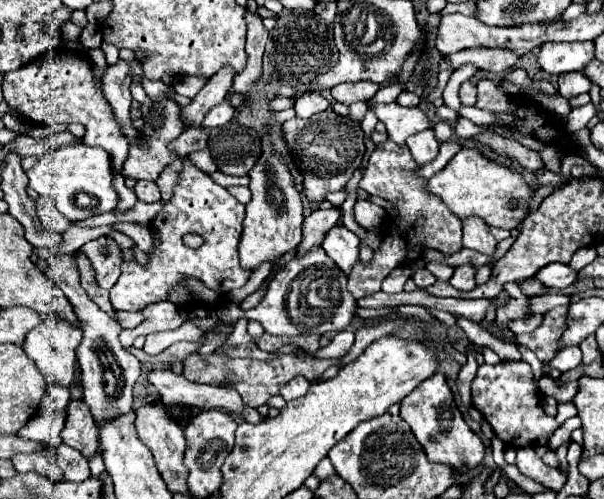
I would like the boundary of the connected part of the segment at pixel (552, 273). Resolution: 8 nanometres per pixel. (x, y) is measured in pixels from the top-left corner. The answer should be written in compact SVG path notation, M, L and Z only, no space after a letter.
M549 263L535 275L535 279L549 289L565 289L575 281L575 277L577 277L577 271L573 271L569 265L563 265L563 263Z

